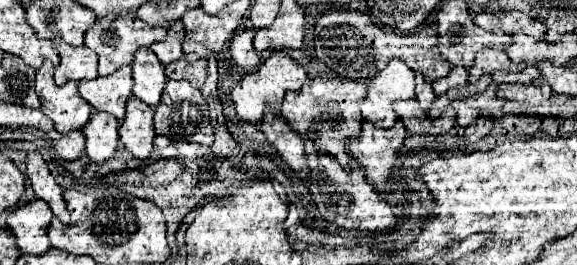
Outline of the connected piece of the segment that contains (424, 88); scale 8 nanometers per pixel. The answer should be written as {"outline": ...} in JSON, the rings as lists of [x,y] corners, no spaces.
{"outline":[[[416,73],[416,99],[418,99],[418,103],[424,111],[428,111],[430,105],[434,103],[434,99],[436,99],[436,93],[434,93],[432,85],[424,81],[422,73]]]}

